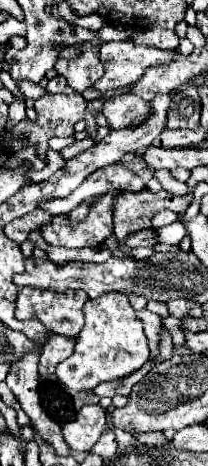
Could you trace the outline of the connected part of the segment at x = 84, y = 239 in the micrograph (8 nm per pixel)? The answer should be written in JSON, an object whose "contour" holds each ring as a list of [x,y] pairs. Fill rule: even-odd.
{"contour":[[[110,189],[100,195],[100,199],[92,205],[86,221],[70,225],[66,217],[54,217],[48,227],[42,229],[42,235],[50,239],[50,245],[66,245],[66,247],[96,247],[103,244],[113,232],[112,203],[118,191]]]}

